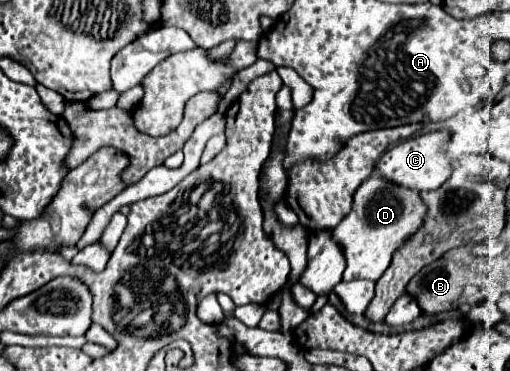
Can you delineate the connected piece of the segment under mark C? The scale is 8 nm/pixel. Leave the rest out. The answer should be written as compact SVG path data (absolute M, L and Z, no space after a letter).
M447 131L427 133L427 135L405 139L401 143L397 143L391 151L383 153L381 159L377 161L375 169L383 179L387 179L395 185L407 187L407 189L415 189L415 191L439 189L451 175L451 161L445 153L441 153L441 147L447 139L449 139Z

